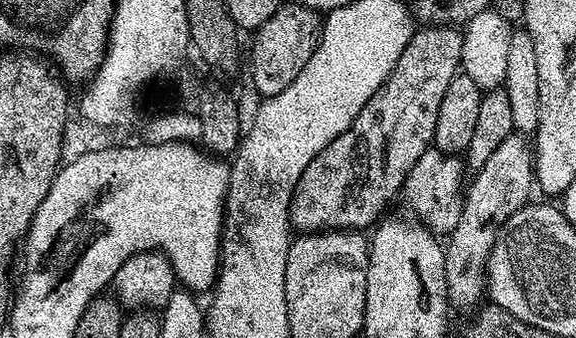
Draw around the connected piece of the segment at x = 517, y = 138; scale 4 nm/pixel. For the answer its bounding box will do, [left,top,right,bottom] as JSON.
[443,134,533,309]

